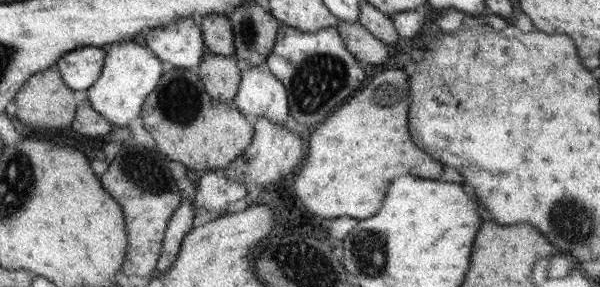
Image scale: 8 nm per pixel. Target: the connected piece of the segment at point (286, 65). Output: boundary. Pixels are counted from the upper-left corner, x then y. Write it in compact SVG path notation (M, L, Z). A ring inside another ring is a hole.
M281 24L276 43L265 63L272 75L285 85L289 114L306 125L320 123L332 115L334 105L340 107L366 79L362 63L346 49L334 27L304 33Z

